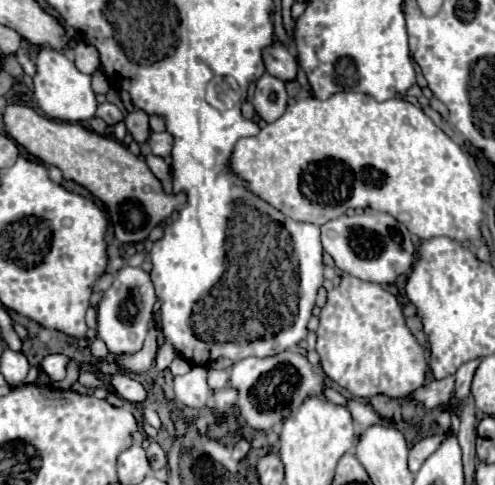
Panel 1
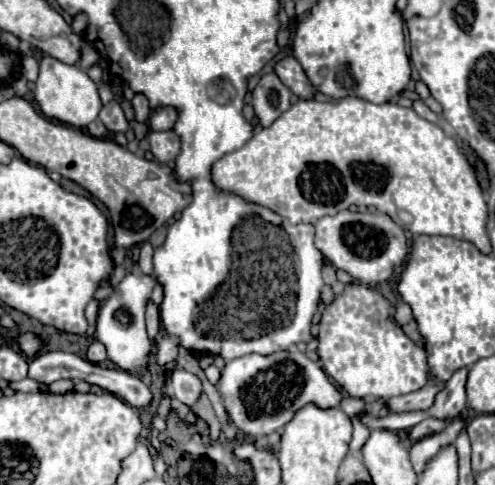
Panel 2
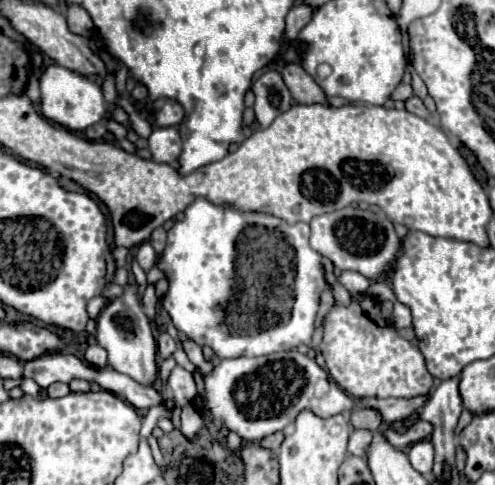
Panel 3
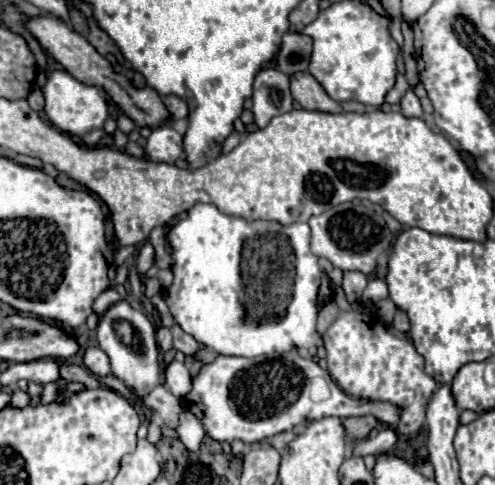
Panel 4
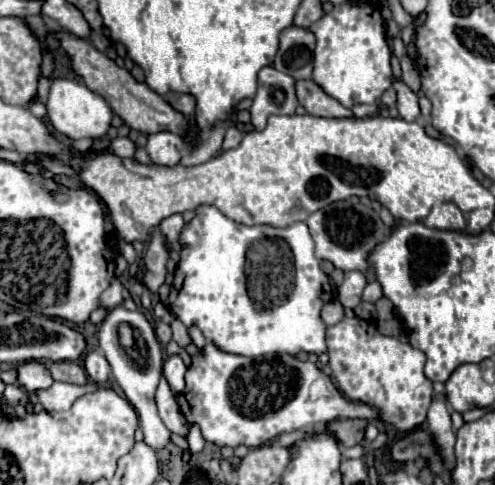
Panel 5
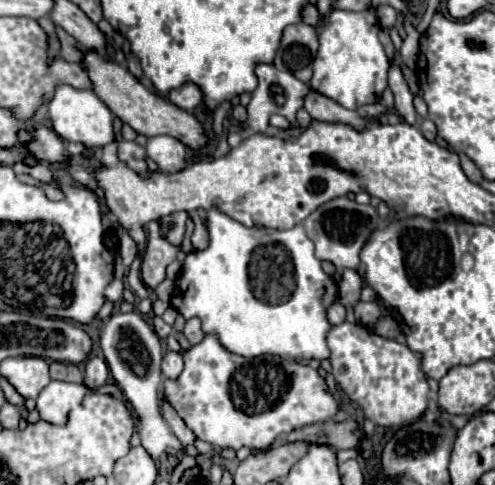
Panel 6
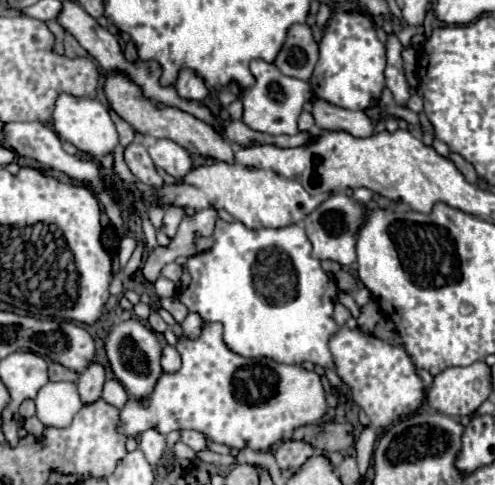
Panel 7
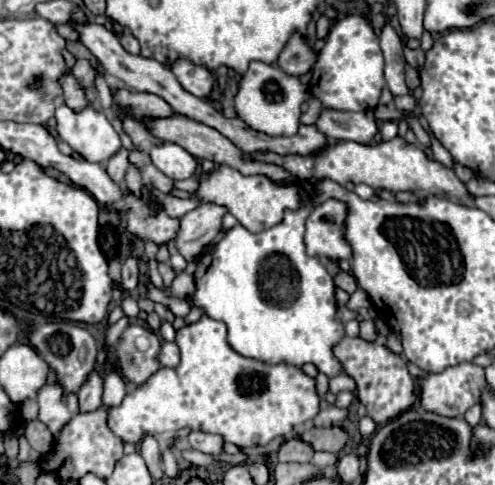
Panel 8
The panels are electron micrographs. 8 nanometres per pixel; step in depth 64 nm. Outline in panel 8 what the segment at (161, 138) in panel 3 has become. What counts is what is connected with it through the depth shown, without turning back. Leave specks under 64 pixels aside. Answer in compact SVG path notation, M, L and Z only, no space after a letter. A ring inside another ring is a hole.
M162 142L158 146L152 146L150 158L160 172L164 172L168 178L174 180L184 180L194 176L198 166L196 158L190 152L186 152L182 146L172 142Z

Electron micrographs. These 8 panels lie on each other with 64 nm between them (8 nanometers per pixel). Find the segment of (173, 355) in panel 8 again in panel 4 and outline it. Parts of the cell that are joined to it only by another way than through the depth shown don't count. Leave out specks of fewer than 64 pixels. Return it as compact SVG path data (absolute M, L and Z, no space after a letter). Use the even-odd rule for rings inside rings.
M172 362L166 368L166 386L176 398L184 398L192 390L192 376L182 362Z

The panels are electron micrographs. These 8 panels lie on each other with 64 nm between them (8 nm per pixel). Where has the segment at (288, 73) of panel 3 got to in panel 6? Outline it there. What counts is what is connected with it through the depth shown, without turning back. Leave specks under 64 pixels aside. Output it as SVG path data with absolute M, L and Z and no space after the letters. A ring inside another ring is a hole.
M310 90L304 96L304 108L314 120L324 120L324 122L342 122L342 124L352 124L354 128L364 128L366 120L360 118L354 110L348 110L340 106L338 102L322 96L316 90Z

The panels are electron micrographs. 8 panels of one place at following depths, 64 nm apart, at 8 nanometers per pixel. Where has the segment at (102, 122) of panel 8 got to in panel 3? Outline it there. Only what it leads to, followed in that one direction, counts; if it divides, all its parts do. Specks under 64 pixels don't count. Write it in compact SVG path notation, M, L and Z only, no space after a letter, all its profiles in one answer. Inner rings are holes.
M50 64L42 72L42 76L40 76L40 104L42 104L42 114L48 120L62 124L64 128L68 128L72 132L82 132L88 126L100 122L106 112L106 104L104 104L100 86L94 80L90 80L88 76L68 70L60 64Z

